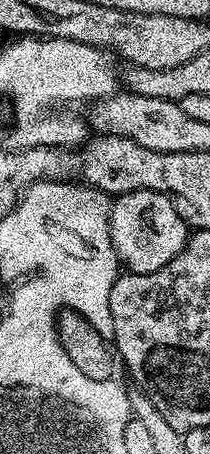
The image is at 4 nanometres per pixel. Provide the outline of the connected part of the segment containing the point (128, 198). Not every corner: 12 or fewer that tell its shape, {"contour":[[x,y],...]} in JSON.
{"contour":[[120,193],[110,238],[131,273],[160,271],[188,226],[167,194]]}

